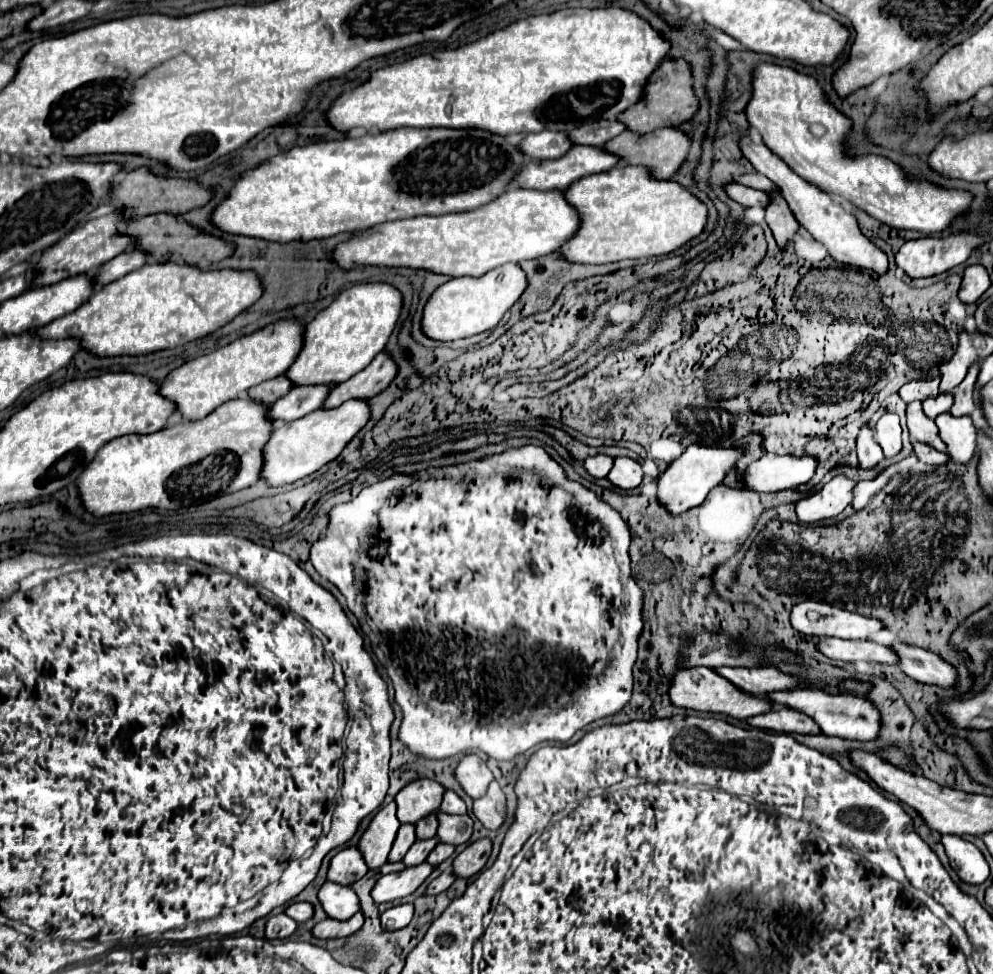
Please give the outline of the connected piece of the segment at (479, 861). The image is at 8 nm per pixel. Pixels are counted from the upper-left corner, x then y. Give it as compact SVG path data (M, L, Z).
M478 839L474 843L470 843L454 861L452 861L452 869L456 877L472 877L476 873L482 871L482 867L486 865L488 857L492 851L492 843L490 839Z

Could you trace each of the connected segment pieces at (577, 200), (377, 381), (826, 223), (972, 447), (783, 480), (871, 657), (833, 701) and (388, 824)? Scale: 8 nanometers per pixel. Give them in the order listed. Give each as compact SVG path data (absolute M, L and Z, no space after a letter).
M614 165L604 173L582 177L564 191L564 199L578 211L580 217L576 233L558 249L568 263L602 265L622 259L668 255L678 247L682 247L692 237L696 237L698 233L702 233L708 215L706 205L700 203L694 195L690 195L682 185L674 181L656 181L652 179L646 167L632 167L632 165Z
M380 353L378 357L372 359L368 367L364 367L364 371L356 373L354 379L348 379L346 383L334 387L328 393L326 401L322 403L322 409L324 407L334 409L350 399L370 399L380 391L384 391L394 379L394 375L396 375L394 361L386 353Z
M744 135L738 141L738 147L742 149L744 157L754 165L754 169L762 175L766 175L768 179L772 179L772 183L776 183L776 187L780 189L782 197L788 201L790 211L794 213L794 217L798 219L798 223L808 229L808 233L818 239L820 243L826 245L828 253L838 261L838 263L846 263L846 265L854 265L854 267L864 267L864 269L872 269L876 273L886 273L888 267L888 259L886 255L872 245L872 241L868 237L862 235L856 217L846 211L842 205L836 205L828 193L820 191L816 185L806 183L798 173L794 173L778 155L774 155L764 143L756 143L752 137Z
M940 413L934 421L952 459L956 463L968 463L976 451L976 427L972 419L968 415L952 417L950 413Z
M764 455L750 463L744 471L738 471L742 487L758 493L772 493L782 489L796 489L798 485L812 479L818 461L814 457L792 457L792 455Z
M824 637L816 643L816 649L834 661L874 661L874 663L890 663L890 665L898 663L890 647L878 645L874 641Z
M782 689L772 691L766 695L772 703L786 705L790 709L796 709L808 717L812 717L820 731L826 735L836 735L842 739L856 739L856 741L872 741L878 735L878 711L866 703L866 699L856 695L834 695L826 693L824 689Z
M388 803L374 815L368 829L362 833L358 841L358 851L362 853L368 869L378 869L386 863L398 827L400 821L396 817L396 803Z

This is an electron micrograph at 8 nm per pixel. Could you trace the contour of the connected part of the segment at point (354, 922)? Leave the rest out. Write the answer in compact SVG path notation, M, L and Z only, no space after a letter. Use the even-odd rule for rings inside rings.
M358 911L346 921L336 921L336 919L324 919L314 925L312 935L318 939L336 939L336 937L348 937L356 933L364 923L364 915Z

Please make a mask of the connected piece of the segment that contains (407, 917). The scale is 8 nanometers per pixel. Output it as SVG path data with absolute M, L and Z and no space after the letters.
M402 903L402 905L390 907L384 913L380 913L382 929L386 929L386 931L404 929L412 921L412 915L414 915L414 907L410 903Z

